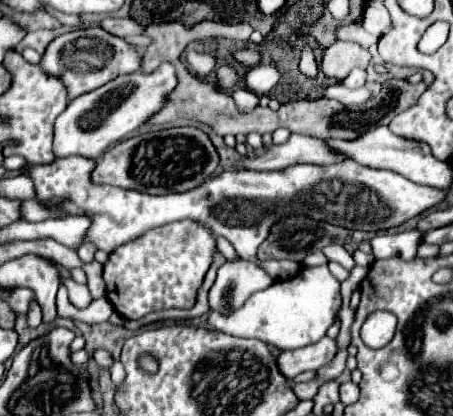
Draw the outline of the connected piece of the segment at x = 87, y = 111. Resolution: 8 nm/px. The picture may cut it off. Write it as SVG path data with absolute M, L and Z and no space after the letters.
M163 63L153 73L135 71L129 75L121 75L95 91L75 97L73 101L69 101L67 109L55 121L55 155L83 155L89 159L99 159L111 145L115 145L129 133L141 129L159 109L163 109L175 87L175 67L171 63Z

